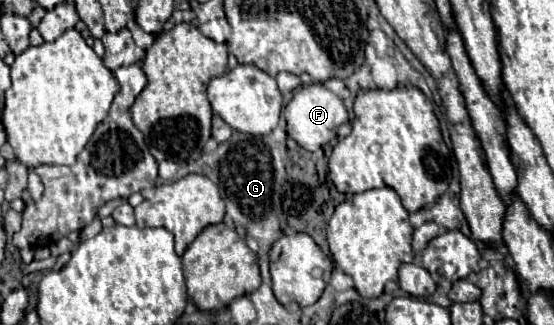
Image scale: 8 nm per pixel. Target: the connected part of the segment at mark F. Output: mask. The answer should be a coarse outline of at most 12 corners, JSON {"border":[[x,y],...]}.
{"border":[[323,84],[295,90],[283,108],[289,138],[309,152],[349,120]]}

